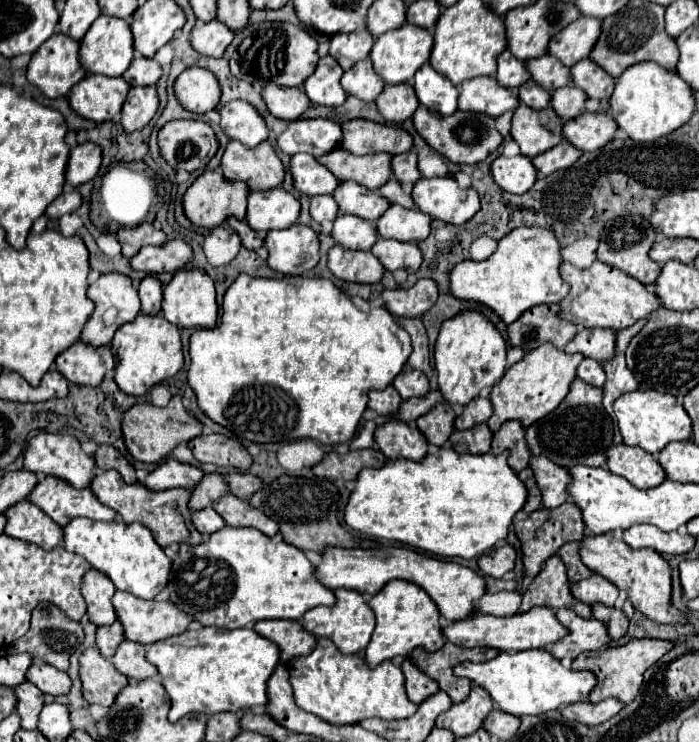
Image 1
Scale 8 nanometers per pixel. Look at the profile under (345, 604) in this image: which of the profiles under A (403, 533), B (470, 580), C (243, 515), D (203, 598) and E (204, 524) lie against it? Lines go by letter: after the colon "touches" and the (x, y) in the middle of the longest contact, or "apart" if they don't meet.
A: apart
B: touches (349, 589)
C: apart
D: touches (321, 605)
E: apart

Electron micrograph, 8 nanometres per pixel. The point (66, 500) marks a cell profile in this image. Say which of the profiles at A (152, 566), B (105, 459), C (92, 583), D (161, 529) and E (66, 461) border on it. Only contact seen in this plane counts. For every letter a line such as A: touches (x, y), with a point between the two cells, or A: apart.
A: touches (89, 518)
B: apart
C: apart
D: touches (102, 503)
E: touches (65, 481)

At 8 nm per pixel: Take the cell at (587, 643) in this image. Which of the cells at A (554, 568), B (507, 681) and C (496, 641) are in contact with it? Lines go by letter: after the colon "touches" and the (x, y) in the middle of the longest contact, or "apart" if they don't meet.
A: touches (574, 612)
B: touches (553, 654)
C: touches (562, 626)

